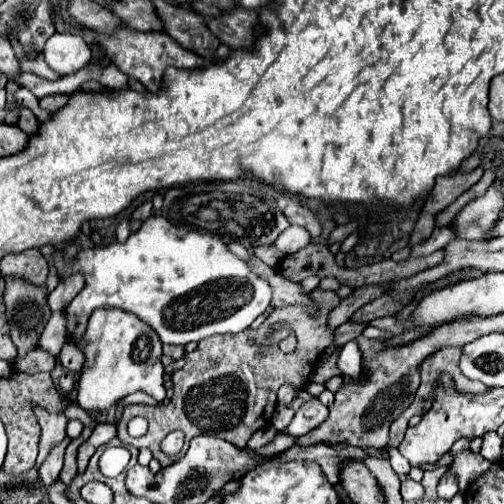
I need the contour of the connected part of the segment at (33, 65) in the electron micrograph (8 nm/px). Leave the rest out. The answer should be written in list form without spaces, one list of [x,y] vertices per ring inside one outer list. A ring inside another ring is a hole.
[[[43,57],[39,59],[21,59],[21,71],[27,71],[27,73],[35,73],[39,77],[45,77],[45,79],[59,79],[57,73],[53,73],[47,63],[43,61]]]

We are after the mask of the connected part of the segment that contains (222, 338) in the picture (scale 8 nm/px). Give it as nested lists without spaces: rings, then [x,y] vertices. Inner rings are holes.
[[[315,289],[309,295],[313,297],[313,301],[317,301],[317,305],[321,305],[321,313],[317,313],[317,317],[309,317],[309,313],[301,309],[301,305],[289,305],[283,309],[275,309],[259,329],[245,329],[237,335],[211,335],[203,339],[193,353],[187,353],[185,367],[173,371],[173,399],[167,405],[155,407],[127,405],[117,425],[117,437],[123,443],[135,447],[149,447],[153,451],[153,457],[159,459],[163,467],[177,461],[187,451],[187,443],[201,433],[217,431],[221,439],[237,447],[245,447],[249,437],[257,429],[269,425],[277,403],[277,389],[283,383],[293,385],[295,389],[303,389],[303,385],[307,384],[311,377],[311,371],[315,371],[317,357],[333,339],[333,331],[327,329],[327,315],[339,303],[339,297],[335,295],[335,291],[321,289]],[[277,321],[289,323],[291,331],[269,333],[271,325]],[[289,333],[297,337],[297,349],[285,355],[279,351],[277,343]],[[267,335],[271,335],[271,345],[265,349],[263,341]],[[135,415],[147,419],[149,423],[149,429],[143,437],[131,437],[127,433],[127,423]],[[177,429],[185,433],[185,445],[177,457],[169,457],[161,451],[161,441],[165,439],[165,435]]]

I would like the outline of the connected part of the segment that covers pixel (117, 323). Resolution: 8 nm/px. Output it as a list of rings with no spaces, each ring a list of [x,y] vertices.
[[[97,309],[87,323],[79,349],[85,355],[85,363],[77,379],[77,405],[81,409],[103,413],[135,391],[151,395],[157,403],[165,399],[161,341],[157,333],[133,313],[125,313],[121,309]]]

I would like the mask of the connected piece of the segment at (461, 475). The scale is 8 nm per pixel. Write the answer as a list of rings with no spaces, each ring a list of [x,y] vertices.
[[[459,439],[451,451],[453,461],[447,467],[447,473],[455,475],[459,483],[459,492],[465,493],[469,488],[469,484],[478,479],[481,473],[487,471],[487,461],[483,457],[474,453],[469,449],[469,441],[467,439]]]

